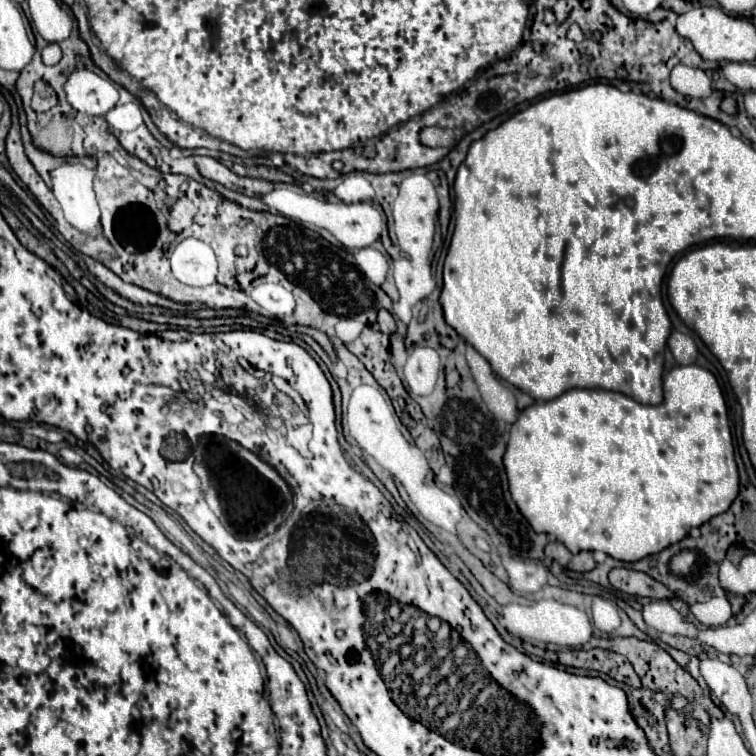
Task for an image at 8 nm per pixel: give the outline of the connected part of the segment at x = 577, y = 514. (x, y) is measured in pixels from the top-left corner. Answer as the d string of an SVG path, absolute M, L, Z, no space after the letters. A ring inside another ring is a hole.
M678 365L663 375L663 391L664 401L660 405L642 405L632 397L614 391L570 389L552 401L538 401L528 405L524 411L520 411L516 423L512 423L510 427L510 439L504 453L504 467L506 467L512 499L520 507L520 513L528 519L528 523L536 533L554 535L558 541L562 541L568 547L570 553L604 551L614 559L634 563L640 561L642 557L666 549L672 543L678 543L682 537L688 535L692 527L700 527L702 523L710 521L714 515L724 513L732 505L740 487L738 469L734 461L734 445L732 445L732 435L728 425L728 411L716 377L708 369L702 369L698 365L684 365L684 367ZM608 439L620 439L620 447L610 447L608 453Z

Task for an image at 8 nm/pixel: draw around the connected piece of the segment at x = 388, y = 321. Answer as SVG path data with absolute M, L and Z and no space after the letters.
M382 309L382 311L378 313L378 325L380 325L380 331L386 333L386 335L396 333L396 321L394 321L394 317L390 315L390 311L386 311L386 309Z

